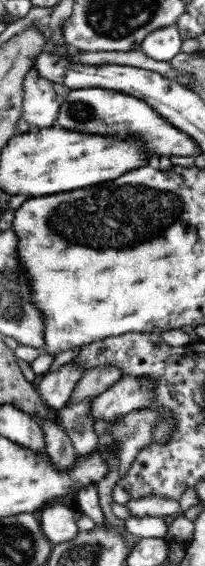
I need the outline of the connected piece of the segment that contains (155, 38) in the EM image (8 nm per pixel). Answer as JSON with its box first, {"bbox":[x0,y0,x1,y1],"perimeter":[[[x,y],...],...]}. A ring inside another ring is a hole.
{"bbox":[141,24,183,61],"perimeter":[[[174,24],[149,33],[142,42],[141,50],[156,61],[170,61],[180,53],[183,42],[179,27]]]}

